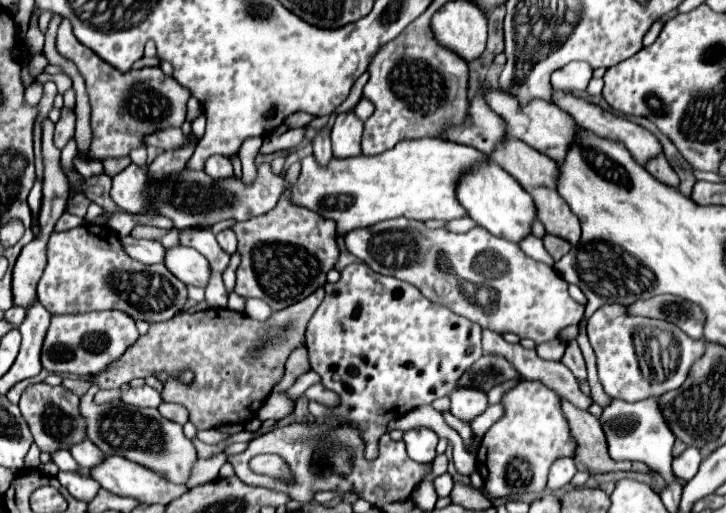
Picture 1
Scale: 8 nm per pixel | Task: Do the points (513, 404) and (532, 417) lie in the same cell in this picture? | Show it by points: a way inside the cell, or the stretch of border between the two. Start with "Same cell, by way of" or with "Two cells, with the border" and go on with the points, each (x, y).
Same cell, by way of (524, 406)

